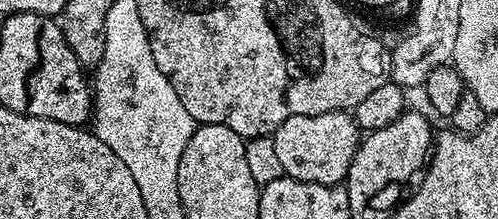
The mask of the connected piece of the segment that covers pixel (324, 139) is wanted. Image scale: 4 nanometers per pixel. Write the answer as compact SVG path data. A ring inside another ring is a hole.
M335 110L322 112L322 116L290 116L271 137L287 177L310 184L339 186L348 177L362 131L351 113Z

